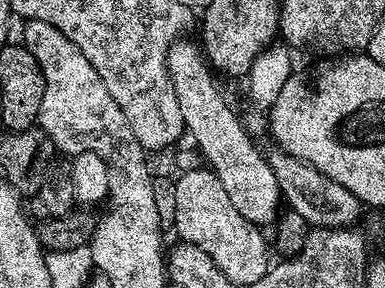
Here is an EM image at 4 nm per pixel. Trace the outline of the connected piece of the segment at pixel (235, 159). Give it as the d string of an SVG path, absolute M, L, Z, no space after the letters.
M186 36L176 39L166 53L166 67L176 92L176 104L180 104L185 133L194 137L193 145L202 155L205 165L214 171L220 184L224 184L224 192L228 192L236 212L240 212L240 216L252 225L266 228L269 222L270 225L277 223L280 217L278 205L281 207L284 202L280 184L276 184L276 172L272 172L269 157L258 151L254 143L257 141L246 133L243 119L237 118L233 108L222 99L214 83L215 75L208 69L199 45L188 39Z

